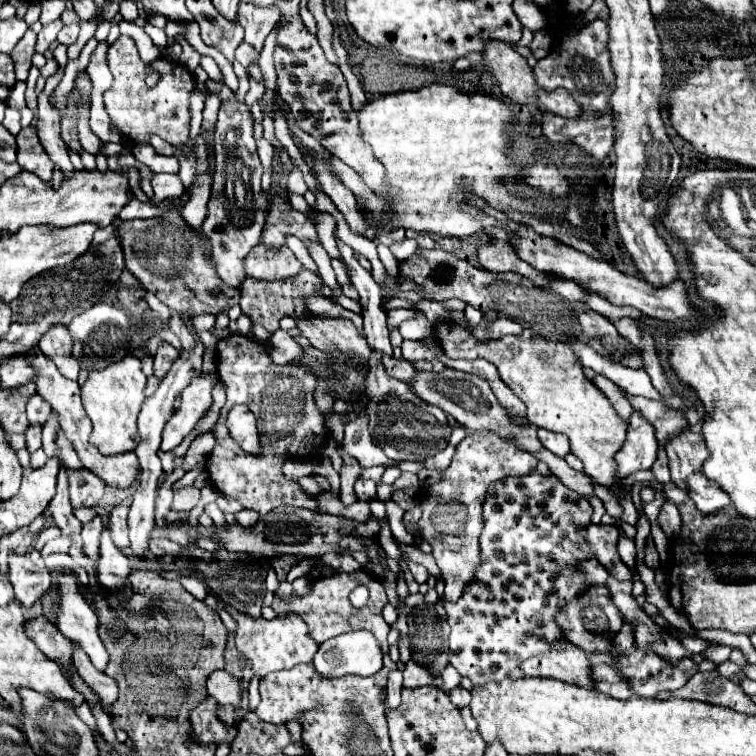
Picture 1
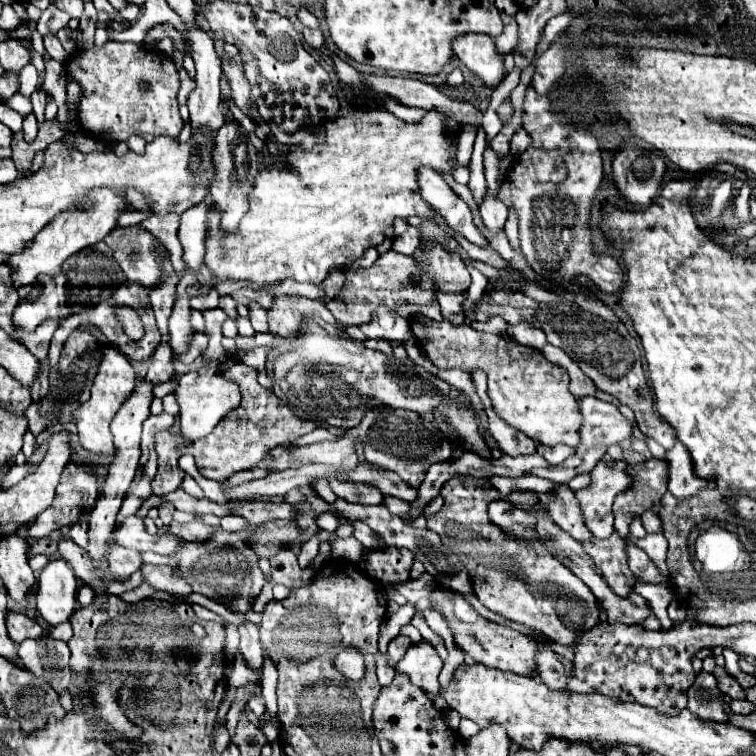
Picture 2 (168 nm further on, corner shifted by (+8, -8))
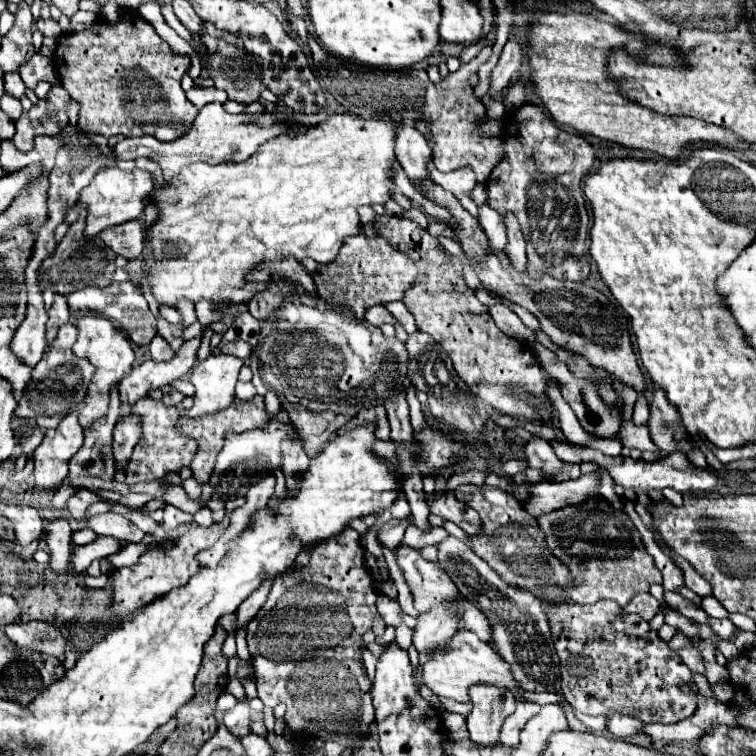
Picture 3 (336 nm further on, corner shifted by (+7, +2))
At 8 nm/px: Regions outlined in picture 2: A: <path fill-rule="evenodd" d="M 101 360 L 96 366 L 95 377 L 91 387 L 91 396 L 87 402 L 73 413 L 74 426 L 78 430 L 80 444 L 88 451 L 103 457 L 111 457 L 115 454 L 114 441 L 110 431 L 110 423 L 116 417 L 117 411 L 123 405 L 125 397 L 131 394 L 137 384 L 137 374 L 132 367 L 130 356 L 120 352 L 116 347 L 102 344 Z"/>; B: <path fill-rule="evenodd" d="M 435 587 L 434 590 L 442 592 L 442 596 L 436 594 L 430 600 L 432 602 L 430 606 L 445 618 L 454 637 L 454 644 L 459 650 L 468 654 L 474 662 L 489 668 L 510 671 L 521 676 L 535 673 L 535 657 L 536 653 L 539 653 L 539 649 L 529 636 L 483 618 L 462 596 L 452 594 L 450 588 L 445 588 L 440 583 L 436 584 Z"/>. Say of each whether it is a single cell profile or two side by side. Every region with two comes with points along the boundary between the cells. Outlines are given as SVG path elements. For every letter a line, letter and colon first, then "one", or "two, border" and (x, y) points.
A: one
B: one

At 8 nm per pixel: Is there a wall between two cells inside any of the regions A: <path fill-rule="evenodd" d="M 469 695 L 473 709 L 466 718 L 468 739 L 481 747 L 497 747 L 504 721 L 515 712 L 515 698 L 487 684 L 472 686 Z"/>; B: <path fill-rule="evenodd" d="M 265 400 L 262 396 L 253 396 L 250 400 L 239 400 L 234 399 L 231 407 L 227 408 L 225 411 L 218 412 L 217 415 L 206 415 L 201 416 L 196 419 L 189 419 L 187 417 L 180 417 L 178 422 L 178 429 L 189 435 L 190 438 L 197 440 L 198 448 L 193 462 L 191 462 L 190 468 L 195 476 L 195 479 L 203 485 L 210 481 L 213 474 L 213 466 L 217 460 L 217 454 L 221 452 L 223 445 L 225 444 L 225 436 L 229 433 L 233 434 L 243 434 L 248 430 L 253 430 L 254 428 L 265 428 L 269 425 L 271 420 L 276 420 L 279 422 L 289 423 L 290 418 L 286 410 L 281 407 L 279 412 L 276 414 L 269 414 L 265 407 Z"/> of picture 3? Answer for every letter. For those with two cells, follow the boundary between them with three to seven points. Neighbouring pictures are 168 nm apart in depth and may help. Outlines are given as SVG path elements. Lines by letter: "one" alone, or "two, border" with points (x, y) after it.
A: one
B: one

